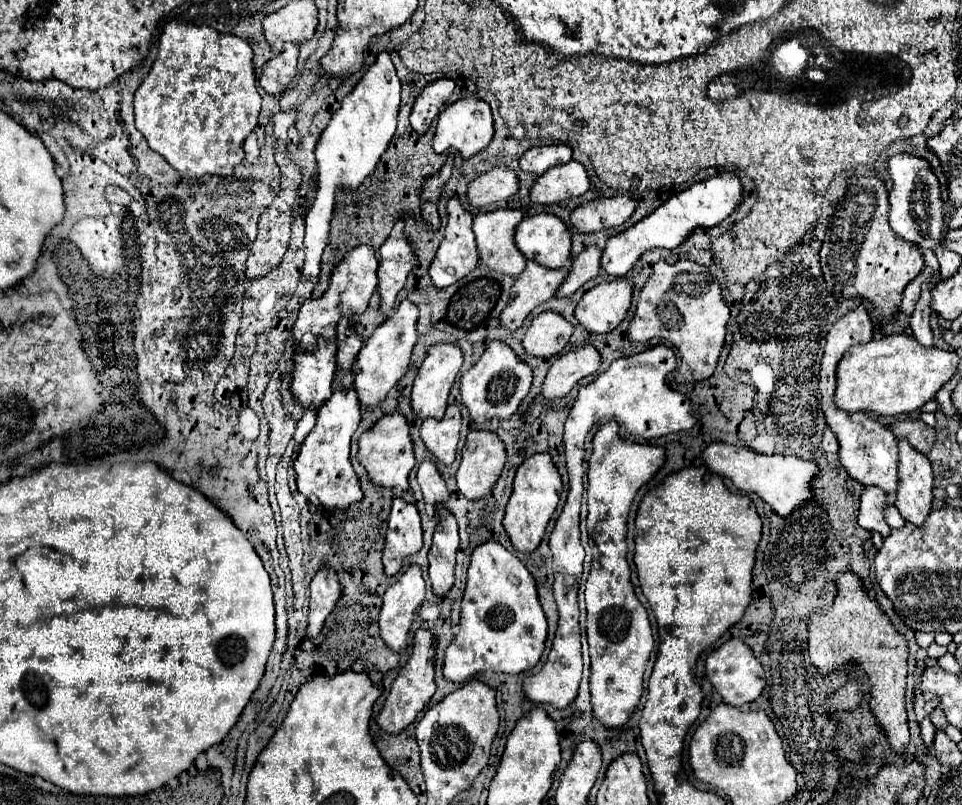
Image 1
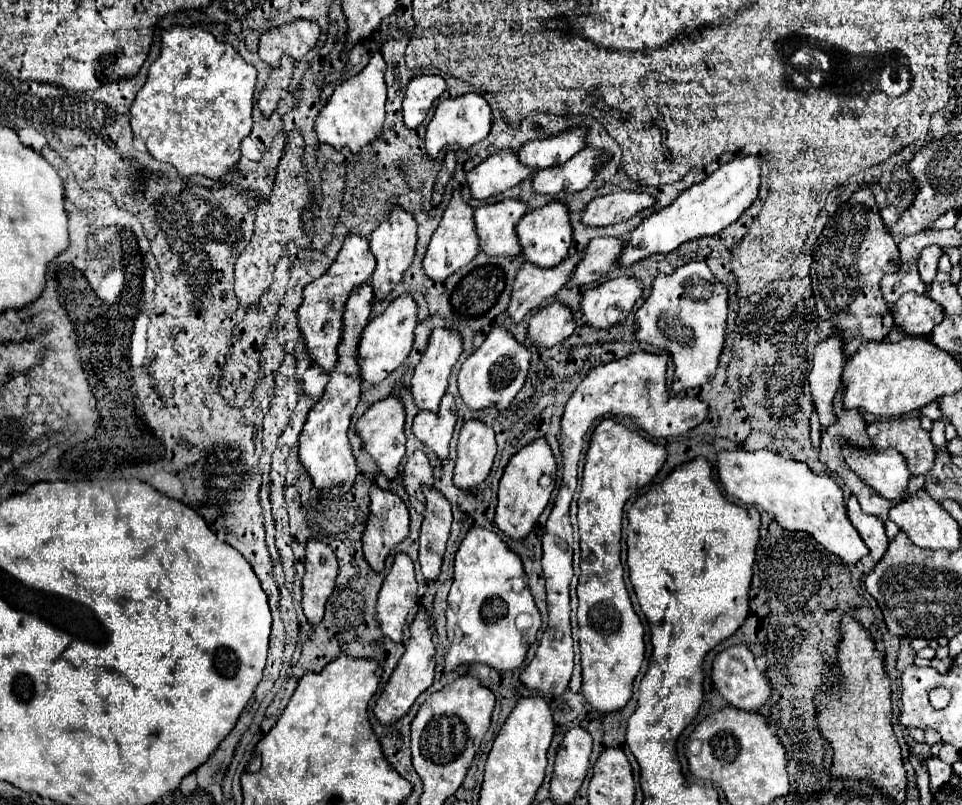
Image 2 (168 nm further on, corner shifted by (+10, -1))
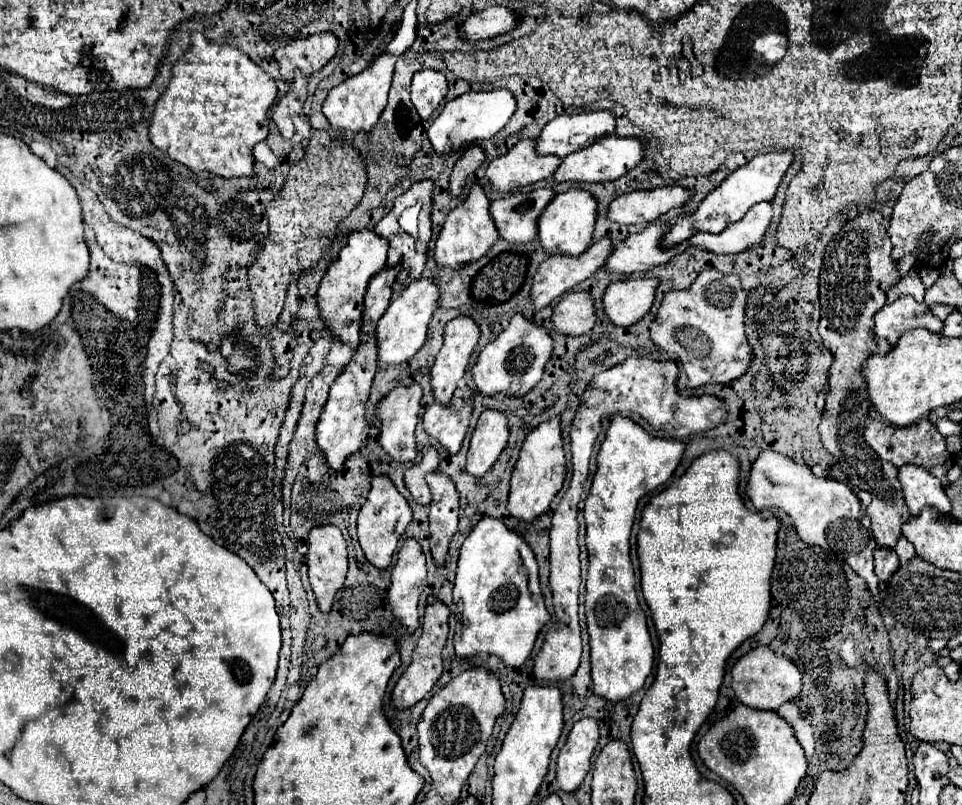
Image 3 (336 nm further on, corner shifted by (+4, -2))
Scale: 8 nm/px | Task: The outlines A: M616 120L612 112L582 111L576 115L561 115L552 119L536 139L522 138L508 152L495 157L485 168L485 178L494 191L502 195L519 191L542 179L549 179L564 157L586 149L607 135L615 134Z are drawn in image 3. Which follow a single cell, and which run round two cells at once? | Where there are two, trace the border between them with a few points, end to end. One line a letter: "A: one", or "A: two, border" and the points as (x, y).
A: two, border (535, 139), (534, 149), (538, 154), (553, 154), (562, 158)

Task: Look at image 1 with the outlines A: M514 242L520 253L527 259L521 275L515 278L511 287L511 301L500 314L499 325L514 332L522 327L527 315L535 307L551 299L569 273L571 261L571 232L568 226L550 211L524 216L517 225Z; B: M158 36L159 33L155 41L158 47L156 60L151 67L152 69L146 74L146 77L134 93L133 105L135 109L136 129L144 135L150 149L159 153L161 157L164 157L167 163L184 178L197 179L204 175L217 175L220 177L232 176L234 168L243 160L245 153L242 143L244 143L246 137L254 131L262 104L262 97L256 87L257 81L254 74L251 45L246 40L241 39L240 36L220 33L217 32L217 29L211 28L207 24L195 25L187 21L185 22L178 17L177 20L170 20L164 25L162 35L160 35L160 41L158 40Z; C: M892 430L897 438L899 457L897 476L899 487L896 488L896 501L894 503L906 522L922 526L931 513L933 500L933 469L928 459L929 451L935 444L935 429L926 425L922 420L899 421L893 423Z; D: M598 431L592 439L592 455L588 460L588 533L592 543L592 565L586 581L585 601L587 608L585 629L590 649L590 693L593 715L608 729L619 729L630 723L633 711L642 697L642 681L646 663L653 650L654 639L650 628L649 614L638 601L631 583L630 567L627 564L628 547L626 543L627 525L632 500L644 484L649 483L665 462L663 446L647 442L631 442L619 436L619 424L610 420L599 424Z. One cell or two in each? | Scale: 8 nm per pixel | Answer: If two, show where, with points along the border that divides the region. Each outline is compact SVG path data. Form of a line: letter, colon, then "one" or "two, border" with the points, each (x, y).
A: two, border (527, 260), (535, 260), (548, 268), (559, 268), (567, 264)
B: one
C: two, border (897, 439), (904, 438), (917, 451), (927, 456)
D: one

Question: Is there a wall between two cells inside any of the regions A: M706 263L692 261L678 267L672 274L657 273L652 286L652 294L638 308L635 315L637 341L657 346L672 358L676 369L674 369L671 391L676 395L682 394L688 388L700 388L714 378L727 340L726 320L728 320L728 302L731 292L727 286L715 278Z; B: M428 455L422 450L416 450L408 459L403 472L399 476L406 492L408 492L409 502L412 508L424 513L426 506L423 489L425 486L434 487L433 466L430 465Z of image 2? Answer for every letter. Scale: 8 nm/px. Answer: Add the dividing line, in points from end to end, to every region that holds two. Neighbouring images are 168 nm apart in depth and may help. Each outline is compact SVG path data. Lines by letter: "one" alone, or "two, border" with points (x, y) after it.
A: one
B: one

